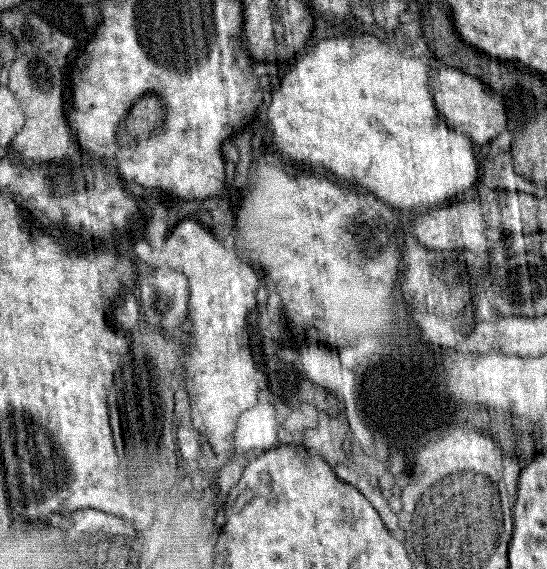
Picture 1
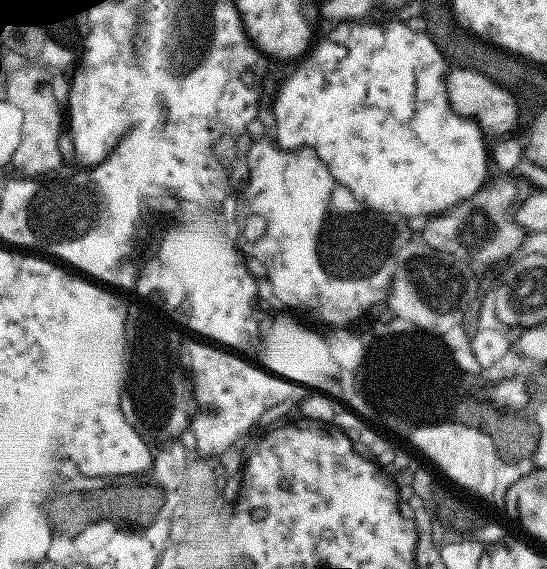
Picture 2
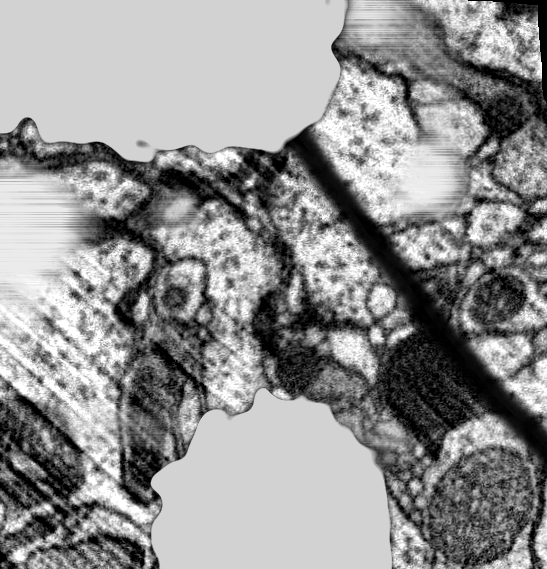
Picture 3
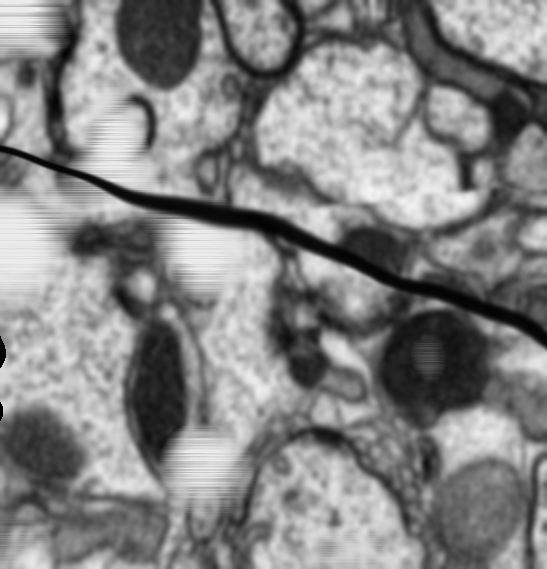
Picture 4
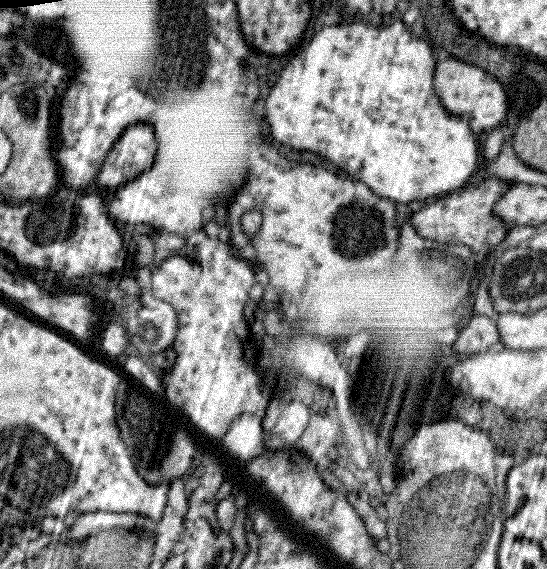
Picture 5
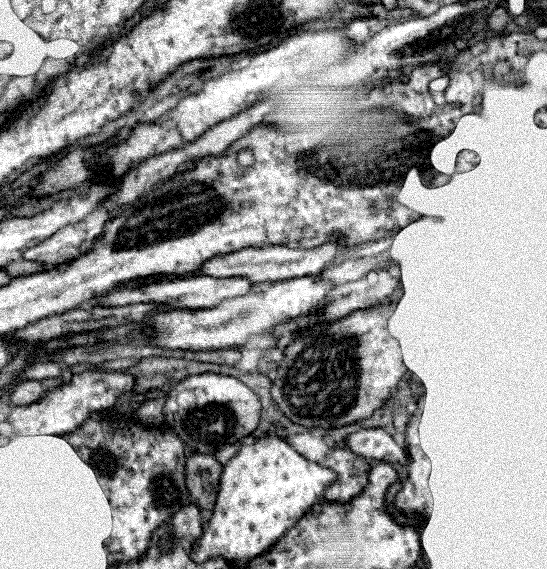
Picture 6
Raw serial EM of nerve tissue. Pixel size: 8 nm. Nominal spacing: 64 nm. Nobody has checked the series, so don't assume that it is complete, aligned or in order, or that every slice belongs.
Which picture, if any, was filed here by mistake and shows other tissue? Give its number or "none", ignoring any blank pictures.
6

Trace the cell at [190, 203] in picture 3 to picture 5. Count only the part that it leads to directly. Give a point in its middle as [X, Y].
[152, 324]

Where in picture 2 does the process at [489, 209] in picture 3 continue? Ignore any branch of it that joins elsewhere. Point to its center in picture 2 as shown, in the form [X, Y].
[546, 210]

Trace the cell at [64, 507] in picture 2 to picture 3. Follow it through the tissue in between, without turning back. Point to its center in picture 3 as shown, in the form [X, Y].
[108, 568]

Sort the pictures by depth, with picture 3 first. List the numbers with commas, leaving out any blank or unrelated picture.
3, 1, 5, 4, 2

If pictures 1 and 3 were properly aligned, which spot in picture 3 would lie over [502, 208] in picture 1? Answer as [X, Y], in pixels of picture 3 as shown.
[487, 220]

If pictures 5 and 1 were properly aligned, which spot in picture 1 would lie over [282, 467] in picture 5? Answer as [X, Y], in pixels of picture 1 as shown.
[297, 459]

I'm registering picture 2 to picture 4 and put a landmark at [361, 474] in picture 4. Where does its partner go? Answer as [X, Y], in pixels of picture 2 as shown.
[353, 459]

